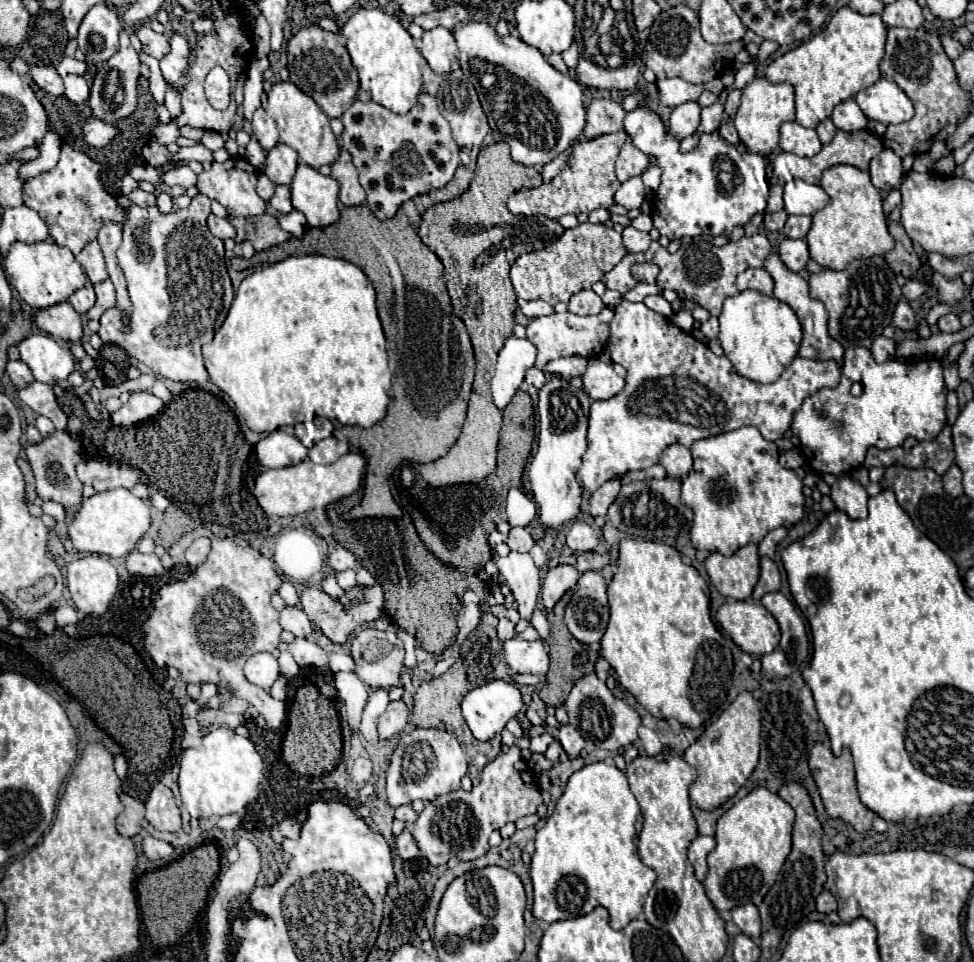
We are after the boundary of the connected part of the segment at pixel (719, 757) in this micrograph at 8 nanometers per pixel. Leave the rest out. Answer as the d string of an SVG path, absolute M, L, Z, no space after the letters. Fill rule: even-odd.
M741 692L731 702L731 706L713 724L709 724L703 734L685 750L683 758L699 774L697 782L691 784L691 802L697 808L711 812L739 792L739 788L749 780L759 762L759 734L759 702L749 692Z

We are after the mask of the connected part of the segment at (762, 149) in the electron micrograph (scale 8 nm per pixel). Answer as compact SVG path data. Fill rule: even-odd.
M755 76L741 90L741 106L733 120L741 142L757 154L769 154L779 146L779 126L795 120L795 90L791 84L773 84L765 76Z

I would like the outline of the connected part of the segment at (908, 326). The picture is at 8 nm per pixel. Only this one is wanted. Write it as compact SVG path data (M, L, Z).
M901 298L897 302L895 312L893 312L893 326L899 328L899 330L913 330L917 326L913 308L911 308L911 304L909 304L907 298Z

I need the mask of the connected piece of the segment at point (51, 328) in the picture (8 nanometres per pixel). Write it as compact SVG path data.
M59 302L55 306L37 310L33 316L33 324L53 338L65 342L79 342L83 336L81 316L73 310L69 302Z

